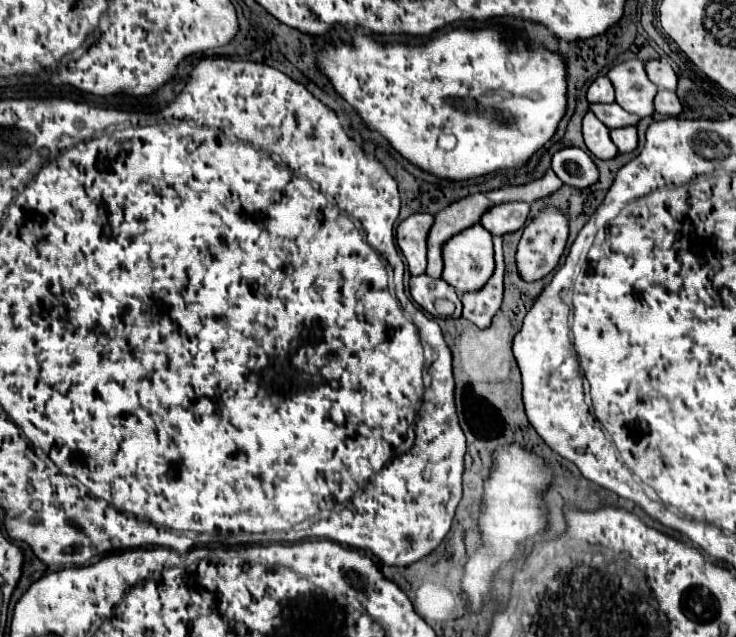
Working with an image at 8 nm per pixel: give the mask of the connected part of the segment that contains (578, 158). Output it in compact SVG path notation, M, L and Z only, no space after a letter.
M563 148L553 154L553 172L573 188L587 188L599 180L599 170L581 148Z

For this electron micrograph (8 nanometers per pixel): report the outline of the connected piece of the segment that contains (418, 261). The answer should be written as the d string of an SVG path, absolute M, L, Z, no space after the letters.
M413 214L397 228L397 244L409 264L413 276L425 274L427 268L427 242L429 226L433 226L431 214Z

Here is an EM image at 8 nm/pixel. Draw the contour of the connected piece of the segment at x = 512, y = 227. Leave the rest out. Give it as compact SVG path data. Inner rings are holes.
M509 202L509 204L499 204L489 212L485 212L481 224L493 236L505 236L523 228L527 218L529 218L529 206L525 202Z

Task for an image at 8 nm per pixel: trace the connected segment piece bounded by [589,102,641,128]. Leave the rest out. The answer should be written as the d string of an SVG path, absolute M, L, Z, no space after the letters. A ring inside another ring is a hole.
M591 104L589 106L595 116L609 128L625 128L625 126L637 126L637 122L641 118L637 118L635 114L625 112L619 104Z

